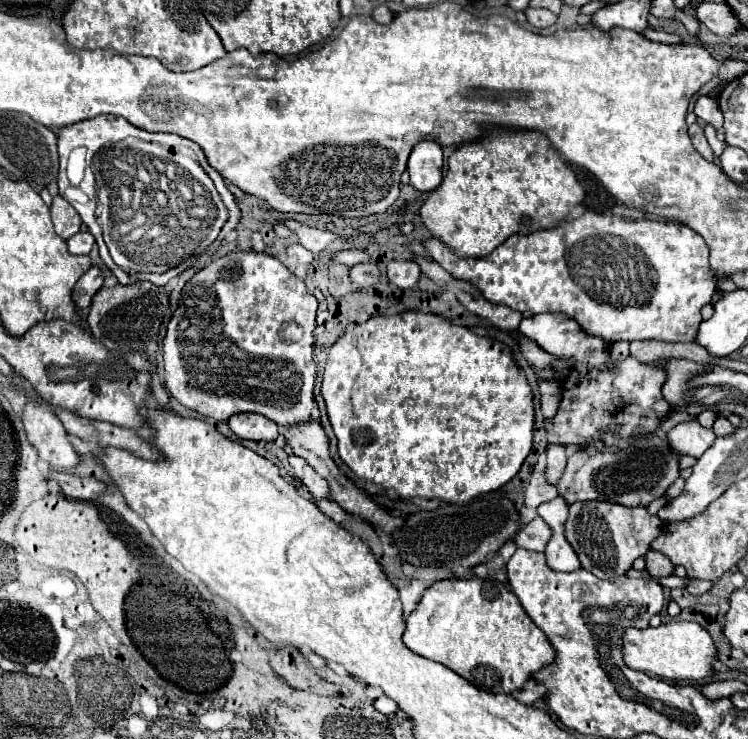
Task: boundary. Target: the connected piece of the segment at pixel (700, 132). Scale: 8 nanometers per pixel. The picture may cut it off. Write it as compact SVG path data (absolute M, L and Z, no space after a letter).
M692 123L690 129L688 129L688 133L690 133L692 145L696 147L696 151L700 151L700 155L702 155L704 159L714 161L714 155L712 155L712 149L710 149L706 137L704 137L704 129L702 129L702 125L700 125L700 123Z

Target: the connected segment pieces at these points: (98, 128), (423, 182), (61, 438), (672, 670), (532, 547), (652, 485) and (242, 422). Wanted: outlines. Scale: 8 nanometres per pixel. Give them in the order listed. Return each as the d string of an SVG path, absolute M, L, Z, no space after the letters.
M98 115L98 117L94 117L94 119L80 121L76 127L66 127L66 129L60 131L60 135L58 135L58 153L60 153L60 171L58 171L58 175L64 175L64 173L66 173L66 161L68 161L68 155L70 155L70 151L72 151L74 147L84 145L84 147L88 147L88 155L96 155L96 151L100 151L104 145L118 143L118 141L122 141L122 139L126 139L126 137L138 137L138 139L142 139L142 141L160 143L160 145L166 145L166 147L172 147L172 149L174 149L174 147L188 147L188 149L192 149L192 151L196 153L200 165L204 167L204 171L208 171L208 175L212 177L212 181L216 183L216 187L226 185L226 181L222 179L222 175L208 163L204 151L202 151L196 143L192 143L192 141L188 141L188 139L184 139L184 137L172 135L172 133L146 133L146 131L142 131L142 129L138 129L138 127L134 127L134 125L130 125L126 119L112 117L112 115Z
M420 141L408 159L410 183L422 193L436 189L442 181L442 165L442 147L434 141Z
M30 401L24 409L22 421L28 433L28 441L38 451L38 457L42 461L64 471L78 467L80 457L76 455L66 429L48 407Z
M672 621L664 623L660 627L646 627L646 629L628 629L624 635L624 661L628 667L634 667L636 671L644 671L648 675L656 675L668 681L700 681L714 673L714 661L718 659L716 645L710 637L710 633L694 621Z
M536 517L534 521L530 521L528 525L524 525L518 531L514 543L528 551L544 551L550 537L552 537L552 529L548 527L548 523L544 523L544 519L540 519L540 517Z
M646 433L646 435L634 437L630 447L620 449L616 453L608 453L608 451L588 453L586 449L576 449L568 457L568 465L566 465L560 481L556 483L556 489L558 489L558 495L566 499L566 503L596 499L596 501L620 503L624 507L646 507L650 501L660 499L664 495L664 491L680 477L680 465L678 463L680 463L680 455L670 447L666 437L660 437L656 433Z
M236 413L228 419L228 425L242 439L274 441L278 437L276 423L258 413Z

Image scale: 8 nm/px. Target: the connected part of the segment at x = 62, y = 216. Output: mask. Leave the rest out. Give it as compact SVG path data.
M62 195L52 197L50 213L52 213L52 223L56 227L56 233L62 239L70 239L74 233L80 231L80 225L82 225L80 215L76 213L76 209Z

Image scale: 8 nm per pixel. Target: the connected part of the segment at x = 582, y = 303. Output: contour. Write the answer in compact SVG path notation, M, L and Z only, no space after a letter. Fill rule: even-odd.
M588 211L572 221L538 229L530 235L512 235L486 257L466 259L444 247L436 237L422 239L426 253L454 279L474 285L486 301L506 305L520 313L564 313L584 331L606 341L694 341L702 321L700 309L712 301L716 277L708 269L708 247L704 239L680 223L670 221L628 221L610 213Z

